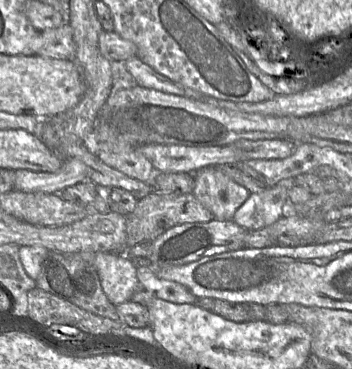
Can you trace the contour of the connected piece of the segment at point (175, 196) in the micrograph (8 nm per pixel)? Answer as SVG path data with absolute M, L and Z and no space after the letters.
M151 192L138 197L135 209L125 215L128 247L143 240L153 240L168 228L188 222L208 222L215 219L193 193L156 193Z

